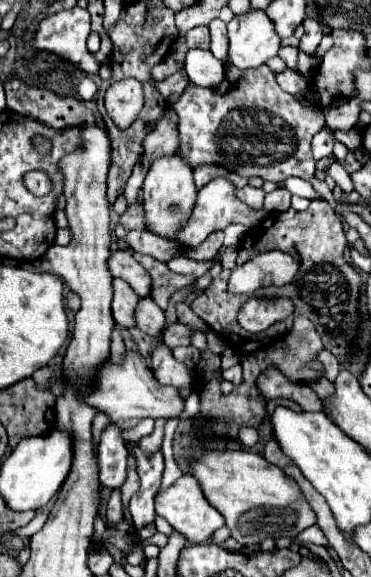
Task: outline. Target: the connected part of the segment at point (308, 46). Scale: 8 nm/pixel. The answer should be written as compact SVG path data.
M314 18L304 20L304 36L300 38L298 50L306 52L306 54L314 54L318 44L320 44L320 40L322 40L322 26L320 26L320 22L314 20Z

